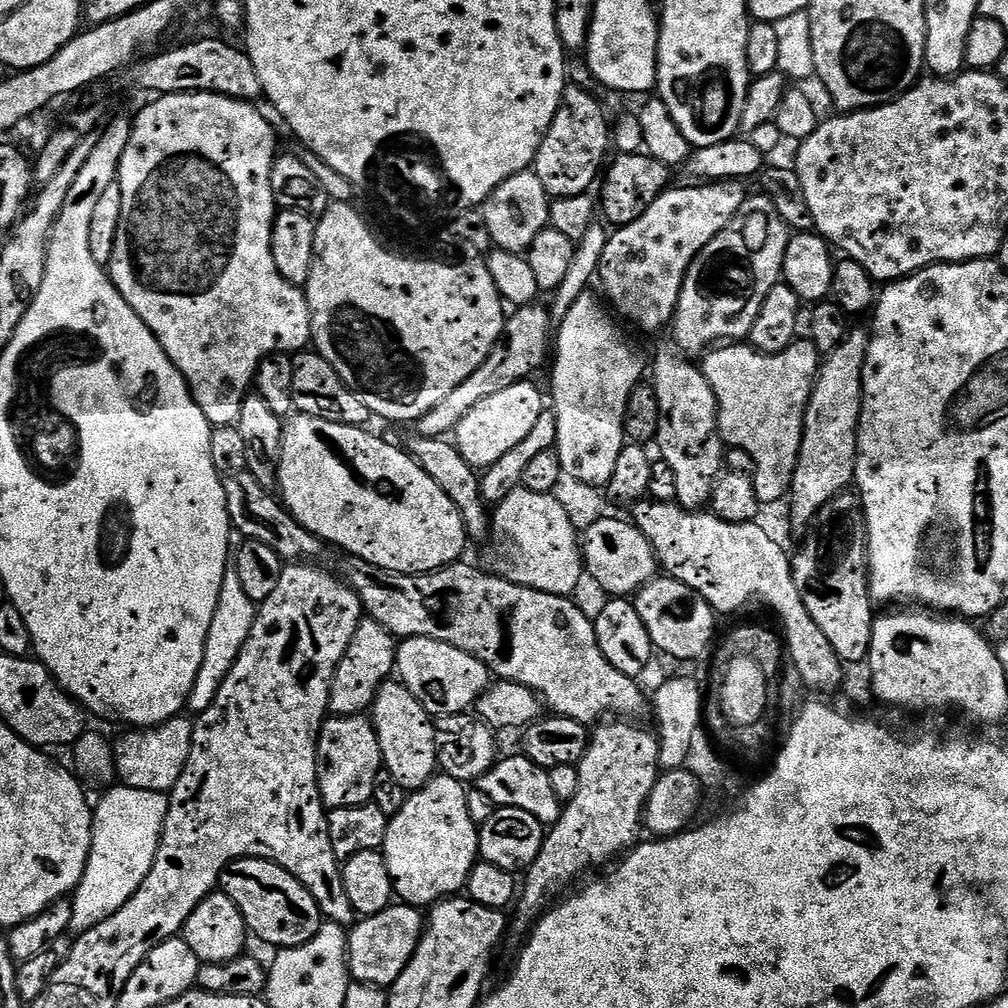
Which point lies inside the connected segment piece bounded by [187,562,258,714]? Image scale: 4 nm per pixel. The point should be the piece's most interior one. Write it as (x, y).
(233, 619)

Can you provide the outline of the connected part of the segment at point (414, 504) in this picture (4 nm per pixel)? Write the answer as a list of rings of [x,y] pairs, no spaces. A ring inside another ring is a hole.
[[[293,415],[285,423],[284,437],[282,438],[282,454],[280,455],[280,465],[278,466],[278,496],[288,513],[296,519],[310,534],[314,534],[318,539],[323,540],[325,545],[341,548],[341,553],[356,556],[360,560],[365,560],[368,564],[378,566],[387,572],[403,572],[405,576],[419,576],[425,572],[436,572],[440,568],[446,568],[449,564],[455,564],[461,559],[464,547],[470,544],[468,531],[464,529],[464,519],[460,516],[460,511],[446,498],[442,486],[422,470],[420,463],[413,456],[409,456],[403,447],[395,448],[392,444],[387,444],[380,436],[375,436],[364,426],[354,424],[339,424],[338,422],[326,422],[322,418],[313,416]]]

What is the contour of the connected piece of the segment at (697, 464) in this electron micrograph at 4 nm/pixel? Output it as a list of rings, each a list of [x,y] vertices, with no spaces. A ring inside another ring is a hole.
[[[667,342],[656,352],[656,361],[650,364],[650,380],[658,394],[660,403],[660,429],[655,438],[655,443],[660,444],[659,455],[674,470],[674,478],[678,482],[678,494],[675,503],[681,508],[700,510],[711,501],[712,491],[716,485],[722,469],[726,464],[726,445],[720,438],[720,426],[716,410],[716,395],[706,382],[703,371],[696,368],[678,351],[676,345]]]

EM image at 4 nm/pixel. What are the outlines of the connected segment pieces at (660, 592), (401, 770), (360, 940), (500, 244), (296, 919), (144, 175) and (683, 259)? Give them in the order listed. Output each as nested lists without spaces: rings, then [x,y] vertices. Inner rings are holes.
[[[656,576],[634,593],[634,603],[638,618],[646,622],[653,647],[659,653],[662,651],[676,660],[696,660],[709,653],[718,616],[690,586],[669,576]]]
[[[389,682],[378,690],[370,709],[370,719],[378,734],[378,746],[384,759],[383,771],[388,772],[394,778],[394,782],[398,782],[398,786],[402,786],[409,794],[429,784],[438,772],[435,723],[433,717],[429,716],[422,706],[422,702],[418,702],[418,698],[414,698],[414,694],[410,694],[410,690],[404,684]]]
[[[393,902],[378,914],[357,919],[347,933],[351,979],[358,984],[373,984],[375,988],[391,988],[398,974],[406,970],[410,958],[414,958],[425,927],[425,913],[403,902]]]
[[[525,170],[506,178],[497,188],[488,195],[482,205],[482,211],[486,218],[486,230],[490,230],[490,238],[497,249],[519,254],[527,253],[528,248],[542,234],[542,230],[549,227],[550,197],[532,170]]]
[[[255,858],[234,860],[221,872],[219,887],[231,898],[234,906],[238,906],[249,933],[255,939],[257,936],[264,944],[273,944],[273,949],[297,948],[306,942],[310,942],[310,938],[314,938],[314,934],[318,934],[322,917],[314,898],[302,886],[302,882],[295,880],[285,868],[274,862]]]
[[[188,92],[157,95],[132,120],[130,142],[126,142],[126,154],[120,159],[118,183],[122,190],[122,218],[114,244],[110,265],[112,285],[126,298],[129,306],[146,322],[156,335],[156,340],[166,350],[170,362],[184,375],[194,402],[213,426],[226,428],[235,425],[242,414],[242,402],[249,396],[254,384],[256,367],[267,356],[295,354],[309,347],[312,340],[312,315],[308,309],[308,297],[297,285],[286,282],[274,266],[272,253],[272,223],[276,221],[277,206],[272,189],[272,171],[278,155],[276,132],[272,124],[256,109],[255,103],[220,96],[216,92]]]
[[[704,182],[692,187],[696,188],[669,187],[637,221],[617,227],[609,235],[601,256],[598,280],[604,283],[604,292],[609,300],[607,303],[614,312],[616,307],[617,317],[625,316],[634,327],[644,332],[656,332],[671,325],[683,280],[695,256],[715,235],[727,228],[746,198],[745,185],[740,182]]]

